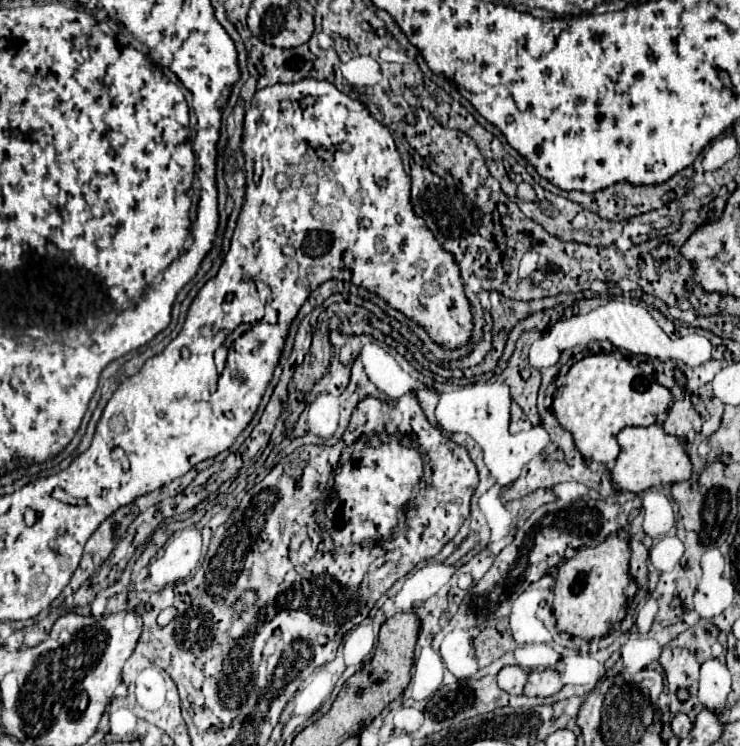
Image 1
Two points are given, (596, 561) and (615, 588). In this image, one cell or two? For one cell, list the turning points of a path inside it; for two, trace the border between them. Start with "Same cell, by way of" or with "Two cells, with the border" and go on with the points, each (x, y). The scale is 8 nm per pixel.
Same cell, by way of (606, 573)

